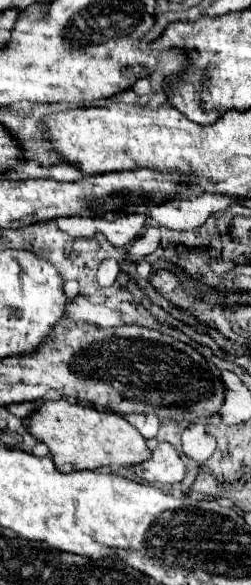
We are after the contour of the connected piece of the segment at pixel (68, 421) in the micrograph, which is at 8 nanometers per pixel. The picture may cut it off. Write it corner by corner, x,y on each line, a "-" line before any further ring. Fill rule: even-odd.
65,399
45,401
35,407
35,411
23,419
25,429
33,433
41,443
49,447
53,463
63,473
99,469
101,465
137,465
145,461
151,451
145,445
143,435
125,419
113,413
101,413
93,407
71,405

